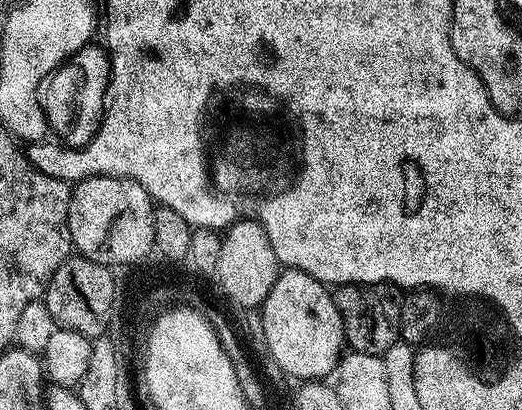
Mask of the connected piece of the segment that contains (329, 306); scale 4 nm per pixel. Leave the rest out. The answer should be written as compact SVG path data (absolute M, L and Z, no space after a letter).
M282 269L267 300L259 307L261 334L273 362L297 380L325 380L336 371L347 343L343 320L330 287L307 272Z

